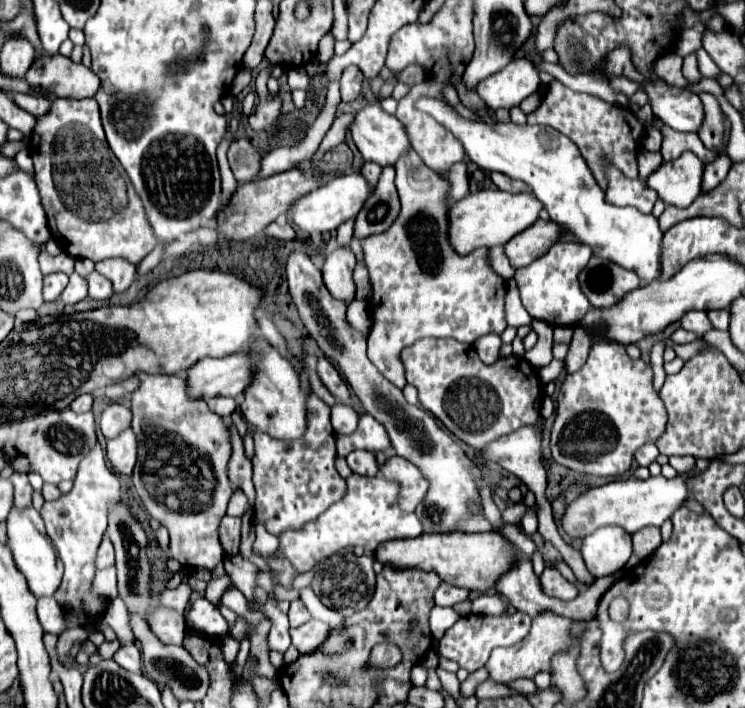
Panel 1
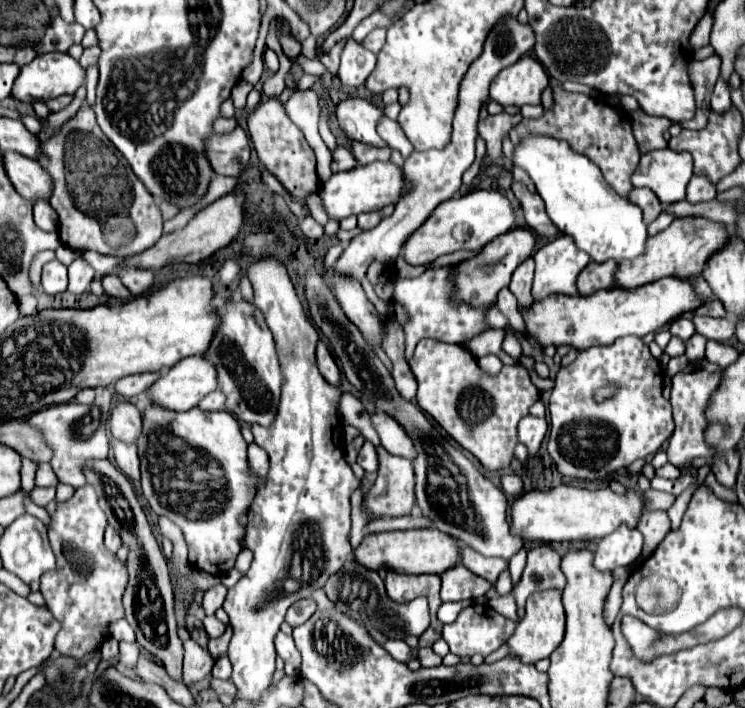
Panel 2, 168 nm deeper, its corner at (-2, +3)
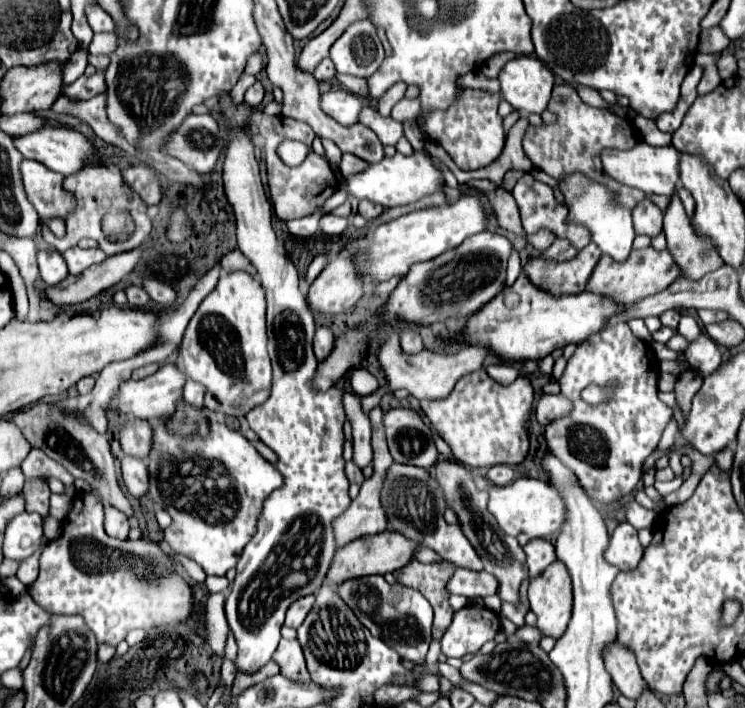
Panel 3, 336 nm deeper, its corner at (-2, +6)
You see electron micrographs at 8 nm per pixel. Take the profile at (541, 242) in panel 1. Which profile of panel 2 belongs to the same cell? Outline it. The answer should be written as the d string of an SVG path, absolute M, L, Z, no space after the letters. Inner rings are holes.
M513 228L511 232L495 238L487 248L483 248L475 258L459 264L459 296L467 300L467 304L495 304L497 292L509 284L513 270L531 258L535 250L535 232L531 228Z

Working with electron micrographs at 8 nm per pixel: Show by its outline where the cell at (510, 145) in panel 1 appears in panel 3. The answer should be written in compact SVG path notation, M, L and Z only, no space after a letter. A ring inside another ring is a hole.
M571 175L567 179L561 179L561 191L565 195L565 203L569 207L569 221L573 223L581 223L587 225L589 233L591 233L591 241L595 245L599 245L599 249L607 255L613 257L613 261L625 261L631 253L631 245L635 239L635 231L631 225L631 211L619 207L617 203L613 203L611 193L607 189L603 189L603 185L595 185L591 179L583 177L583 175Z

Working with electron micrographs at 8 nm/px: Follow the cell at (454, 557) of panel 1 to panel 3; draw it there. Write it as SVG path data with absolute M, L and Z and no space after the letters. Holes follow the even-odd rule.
M381 531L381 533L375 533L375 535L367 535L367 537L359 537L357 541L337 549L335 557L333 557L333 563L325 575L327 583L331 585L341 585L349 579L357 579L357 577L367 577L367 575L385 575L385 573L391 573L403 565L407 565L407 561L411 561L411 555L413 555L413 549L415 549L415 543L413 541L407 541L401 533L395 533L395 531Z

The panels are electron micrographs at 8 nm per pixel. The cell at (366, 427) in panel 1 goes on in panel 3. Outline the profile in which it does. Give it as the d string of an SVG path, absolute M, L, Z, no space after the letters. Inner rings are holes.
M391 409L385 413L385 431L389 451L397 463L431 467L439 451L433 441L433 429L415 409Z

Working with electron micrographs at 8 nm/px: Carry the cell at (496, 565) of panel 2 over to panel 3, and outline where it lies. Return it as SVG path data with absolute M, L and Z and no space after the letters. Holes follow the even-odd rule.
M393 463L385 475L387 477L383 479L383 485L381 485L381 505L385 509L389 529L399 531L401 535L405 535L411 541L431 547L441 559L447 559L447 561L455 563L457 567L471 569L471 571L483 569L483 563L477 557L471 543L467 541L465 533L459 527L445 523L443 513L447 509L447 503L445 503L443 487L439 485L439 481L431 473L431 469Z

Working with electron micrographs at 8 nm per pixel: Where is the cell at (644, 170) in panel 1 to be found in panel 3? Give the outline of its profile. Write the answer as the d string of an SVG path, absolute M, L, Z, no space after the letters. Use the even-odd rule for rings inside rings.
M719 25L701 31L701 37L699 37L699 53L723 51L723 49L727 49L727 45L729 45L729 39L727 39L727 35L721 31Z

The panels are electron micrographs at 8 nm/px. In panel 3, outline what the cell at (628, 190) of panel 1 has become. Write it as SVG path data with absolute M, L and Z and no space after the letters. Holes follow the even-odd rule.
M647 197L633 209L633 227L637 235L657 237L663 231L663 213Z

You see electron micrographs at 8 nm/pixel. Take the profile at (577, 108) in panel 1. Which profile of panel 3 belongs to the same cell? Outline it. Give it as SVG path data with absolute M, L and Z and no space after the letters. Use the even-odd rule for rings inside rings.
M555 85L553 97L549 101L549 111L557 113L557 123L553 125L539 125L529 127L523 139L523 149L527 157L533 161L535 167L545 171L547 175L555 179L563 179L571 173L583 173L585 177L591 177L591 181L607 187L621 207L633 209L639 203L639 191L631 187L623 187L611 177L607 177L601 169L599 153L601 149L631 149L637 145L639 137L631 125L631 121L615 117L607 109L597 109L591 105L585 105L577 91L571 85Z

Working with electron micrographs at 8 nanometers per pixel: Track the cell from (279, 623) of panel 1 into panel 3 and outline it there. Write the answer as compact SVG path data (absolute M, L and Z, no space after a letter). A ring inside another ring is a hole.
M281 639L275 655L273 655L275 663L281 667L281 675L295 681L295 683L303 683L303 681L311 681L311 675L305 667L305 659L301 653L301 645L299 641L287 641Z

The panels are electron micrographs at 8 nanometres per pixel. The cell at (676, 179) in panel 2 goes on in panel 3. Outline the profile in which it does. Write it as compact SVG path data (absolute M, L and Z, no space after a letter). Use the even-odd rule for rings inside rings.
M641 141L633 149L627 149L627 151L603 149L601 163L603 163L603 173L607 173L611 179L615 179L621 185L639 189L645 195L655 193L655 195L669 197L679 181L679 151L673 145L651 147Z

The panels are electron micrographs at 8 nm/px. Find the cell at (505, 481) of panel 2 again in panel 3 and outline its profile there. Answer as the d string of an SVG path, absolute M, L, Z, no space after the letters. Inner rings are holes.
M495 465L487 471L487 477L495 483L495 485L509 485L513 481L513 469L507 465Z

